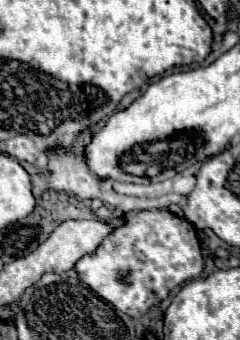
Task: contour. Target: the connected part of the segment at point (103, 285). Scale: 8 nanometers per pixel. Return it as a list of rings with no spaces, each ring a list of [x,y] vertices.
[[[168,209],[130,215],[124,225],[110,231],[94,253],[84,255],[74,265],[80,281],[134,319],[146,313],[154,303],[164,301],[170,289],[200,277],[202,267],[204,259],[200,255],[200,239],[194,225]]]

